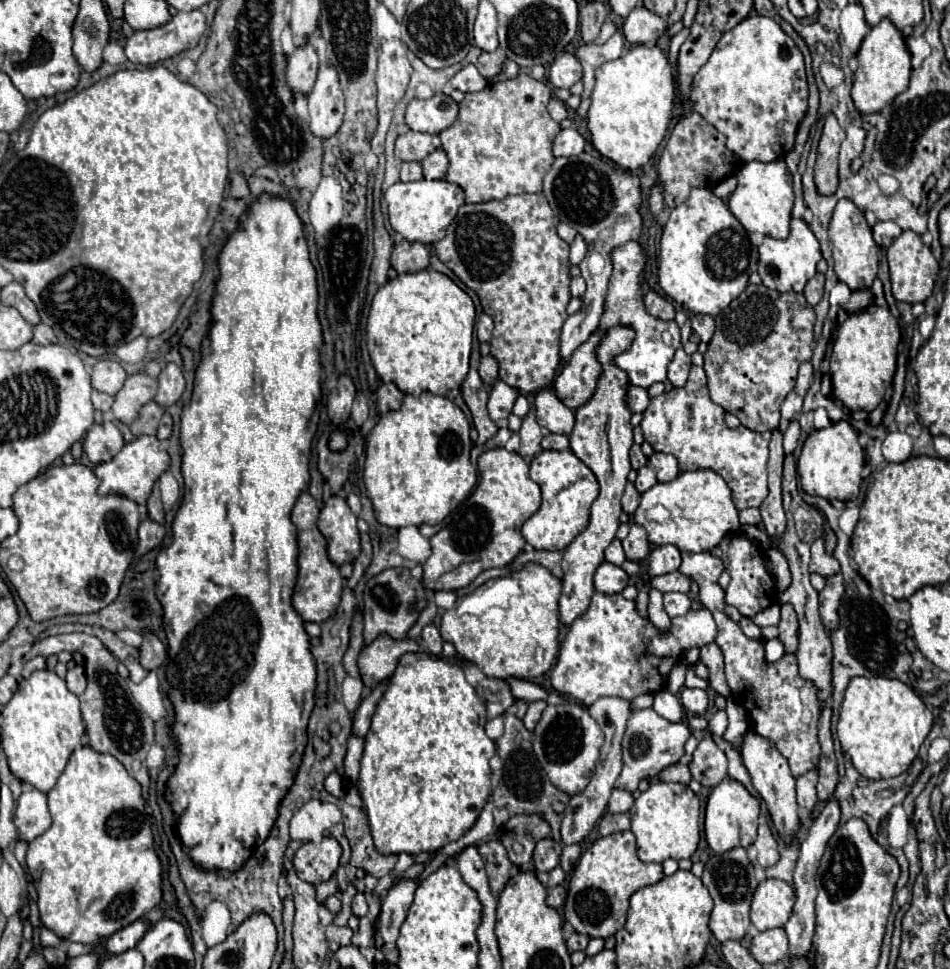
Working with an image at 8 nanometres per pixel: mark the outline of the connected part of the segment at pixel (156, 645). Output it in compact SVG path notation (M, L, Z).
M142 632L142 634L144 634L144 644L140 650L140 664L150 672L164 664L166 646L154 634L148 634L148 632Z

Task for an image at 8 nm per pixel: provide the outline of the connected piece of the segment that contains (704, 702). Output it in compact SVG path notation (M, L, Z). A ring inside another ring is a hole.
M684 688L680 692L680 700L684 704L684 708L696 716L704 716L706 708L708 708L708 694L704 690L696 690L696 688Z

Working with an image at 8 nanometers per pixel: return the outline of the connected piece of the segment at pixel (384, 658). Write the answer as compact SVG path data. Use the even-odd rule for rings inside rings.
M380 636L370 646L364 646L358 658L364 684L372 688L374 684L388 680L394 674L400 656L406 652L418 652L418 644L410 638L392 640L388 636Z

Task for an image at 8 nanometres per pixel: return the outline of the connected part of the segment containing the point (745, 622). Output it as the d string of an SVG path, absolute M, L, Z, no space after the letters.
M742 616L742 620L740 620L740 628L742 628L742 632L744 632L748 638L758 638L758 636L760 636L760 628L752 622L752 618Z

